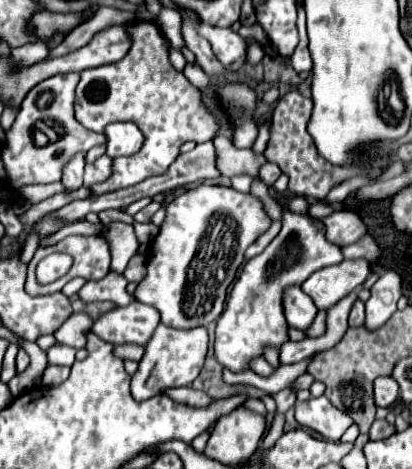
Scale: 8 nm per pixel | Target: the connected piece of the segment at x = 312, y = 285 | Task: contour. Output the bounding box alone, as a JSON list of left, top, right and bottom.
[301,258,371,310]

